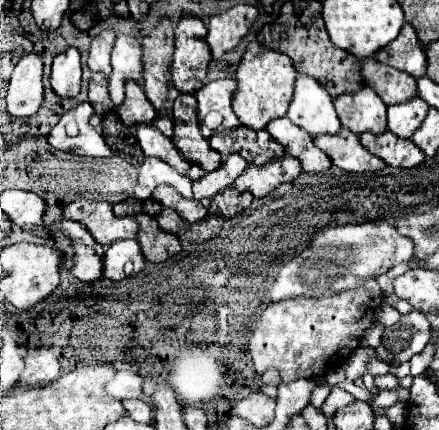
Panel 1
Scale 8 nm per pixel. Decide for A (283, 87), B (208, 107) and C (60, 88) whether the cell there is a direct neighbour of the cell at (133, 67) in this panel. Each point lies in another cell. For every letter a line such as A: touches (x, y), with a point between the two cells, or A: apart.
A: apart
B: apart
C: apart

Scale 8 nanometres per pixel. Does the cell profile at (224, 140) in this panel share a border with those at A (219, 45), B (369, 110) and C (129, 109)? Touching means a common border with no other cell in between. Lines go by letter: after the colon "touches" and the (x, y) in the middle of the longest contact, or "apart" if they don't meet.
A: apart
B: apart
C: apart

